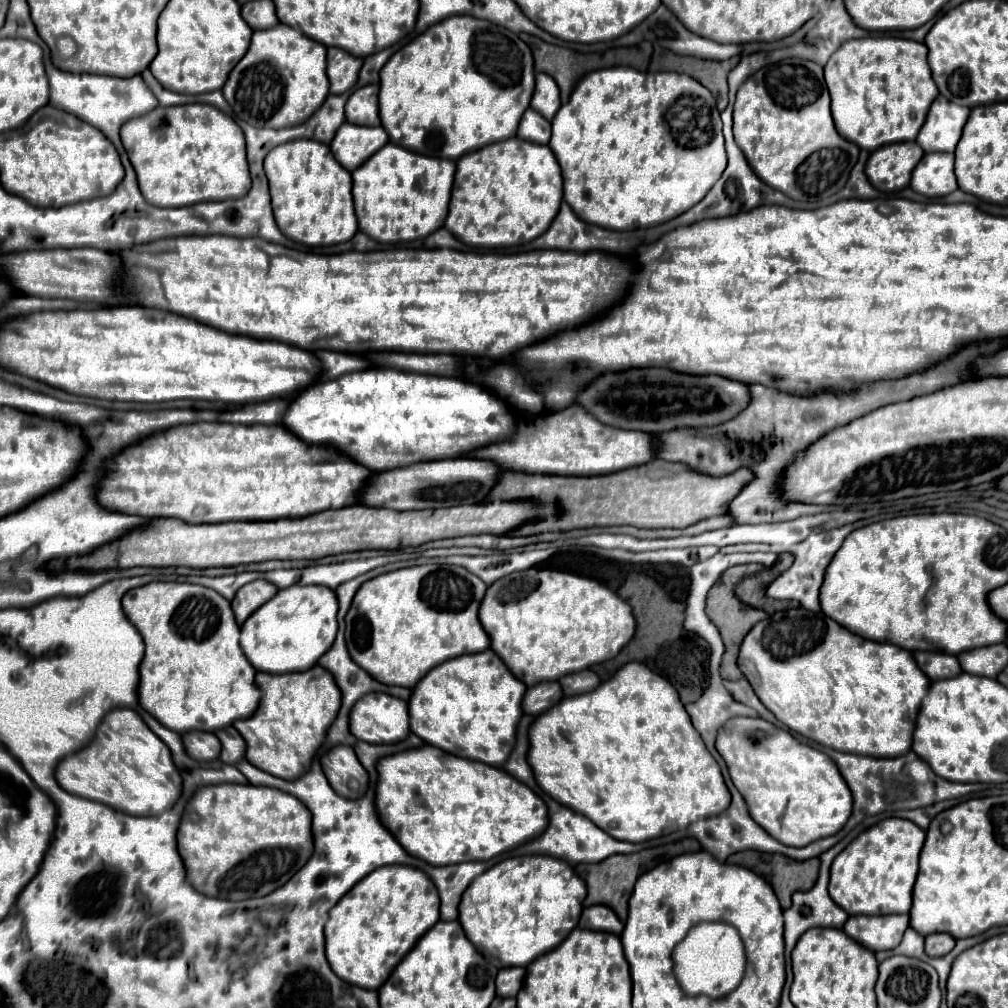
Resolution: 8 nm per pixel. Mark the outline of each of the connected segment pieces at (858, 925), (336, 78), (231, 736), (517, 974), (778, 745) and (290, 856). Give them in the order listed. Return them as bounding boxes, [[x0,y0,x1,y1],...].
[[843,914,909,950],[327,48,363,94],[215,726,245,764],[497,968,527,996],[715,718,853,848],[177,784,311,900]]

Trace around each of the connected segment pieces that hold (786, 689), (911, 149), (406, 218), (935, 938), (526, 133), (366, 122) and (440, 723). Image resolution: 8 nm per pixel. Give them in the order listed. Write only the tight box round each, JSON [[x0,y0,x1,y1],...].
[[737,608,931,758],[865,142,923,192],[353,142,455,244],[925,934,955,956],[517,108,551,144],[345,84,381,126],[411,650,527,766]]

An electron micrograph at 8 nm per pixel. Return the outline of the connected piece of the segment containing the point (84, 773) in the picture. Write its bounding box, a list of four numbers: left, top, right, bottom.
[55,708,181,816]

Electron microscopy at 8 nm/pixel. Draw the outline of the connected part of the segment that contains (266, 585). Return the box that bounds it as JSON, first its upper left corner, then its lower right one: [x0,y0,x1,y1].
[231,580,277,626]

